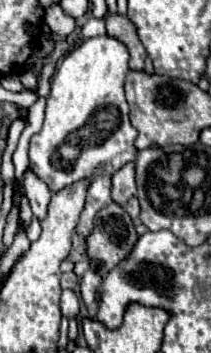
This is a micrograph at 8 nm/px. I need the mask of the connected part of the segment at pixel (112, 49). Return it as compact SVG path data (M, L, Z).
M93 37L85 39L71 55L63 59L59 65L53 81L51 81L51 93L47 95L47 109L45 109L45 121L39 133L31 137L29 145L29 169L47 183L51 193L57 193L77 181L89 181L85 207L81 211L77 233L87 237L93 231L93 217L97 211L101 211L105 205L111 203L111 177L125 165L137 159L135 149L135 137L137 129L129 121L129 107L125 103L123 83L125 75L129 73L129 51L125 51L123 43L117 43L117 39L105 37Z

